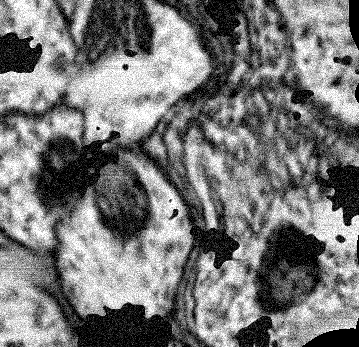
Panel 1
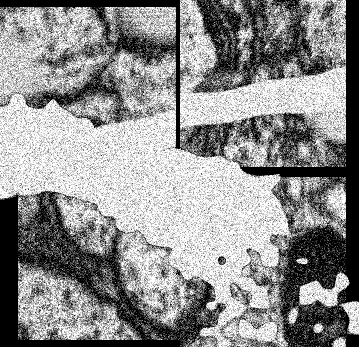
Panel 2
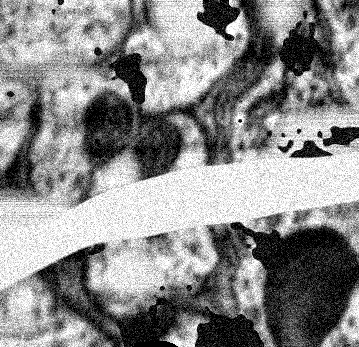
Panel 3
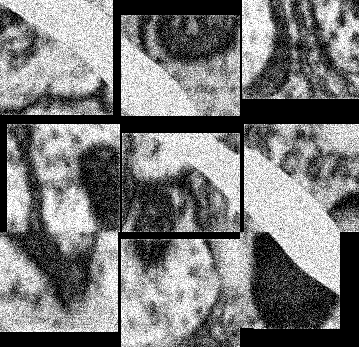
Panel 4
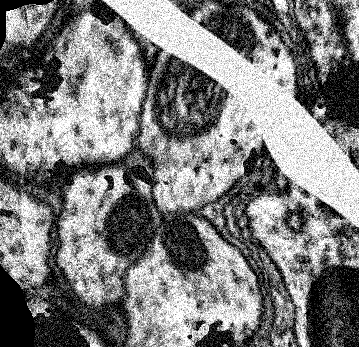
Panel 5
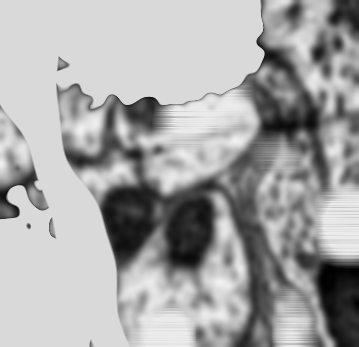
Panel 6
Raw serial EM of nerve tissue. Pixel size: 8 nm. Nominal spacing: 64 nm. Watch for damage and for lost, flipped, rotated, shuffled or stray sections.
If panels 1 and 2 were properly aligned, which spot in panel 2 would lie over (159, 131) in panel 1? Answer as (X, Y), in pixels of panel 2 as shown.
(200, 141)

